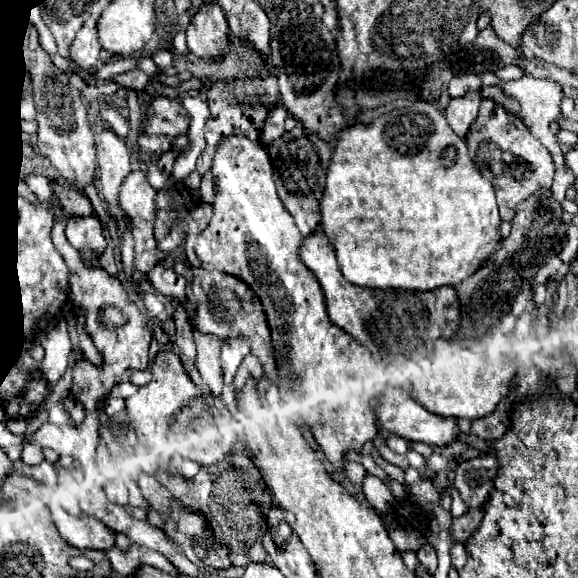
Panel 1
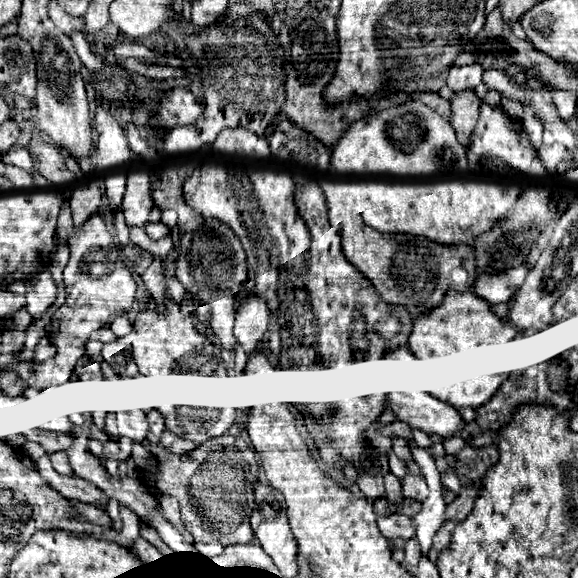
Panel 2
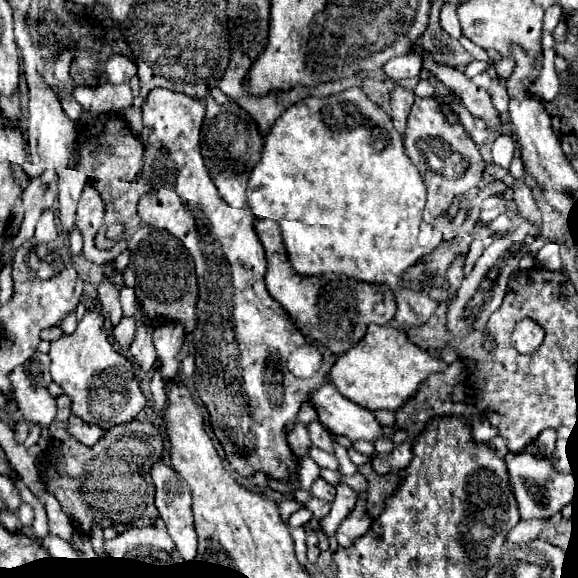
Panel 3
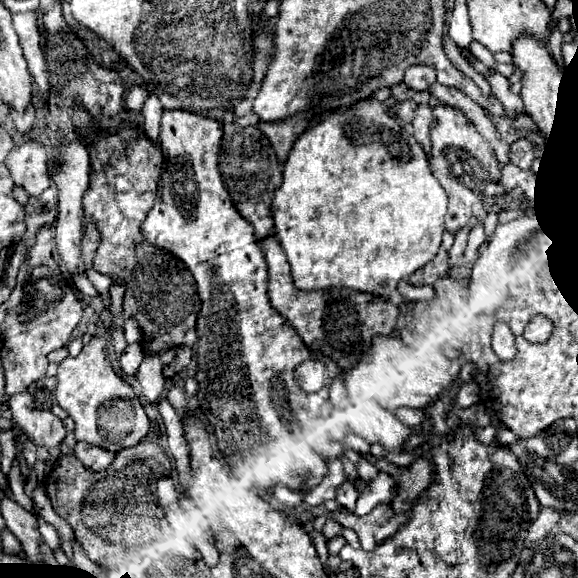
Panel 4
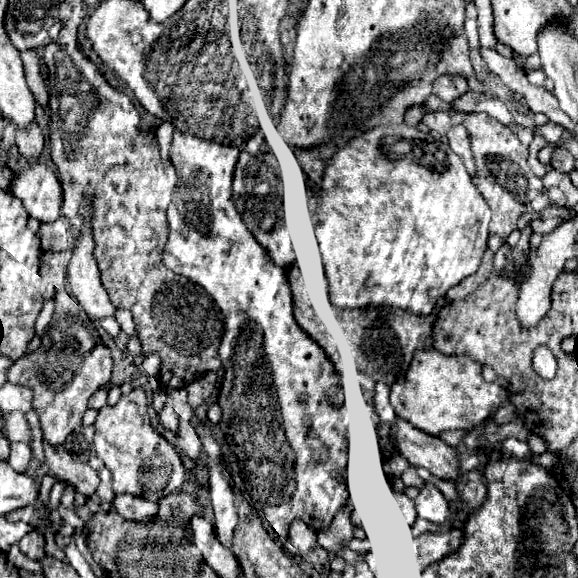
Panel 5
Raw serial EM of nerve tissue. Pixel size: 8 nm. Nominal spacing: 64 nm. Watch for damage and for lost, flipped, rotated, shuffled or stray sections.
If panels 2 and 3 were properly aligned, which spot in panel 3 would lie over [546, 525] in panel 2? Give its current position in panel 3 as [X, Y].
[452, 532]

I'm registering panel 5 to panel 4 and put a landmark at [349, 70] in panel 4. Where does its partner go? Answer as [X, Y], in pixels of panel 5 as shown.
[372, 86]

